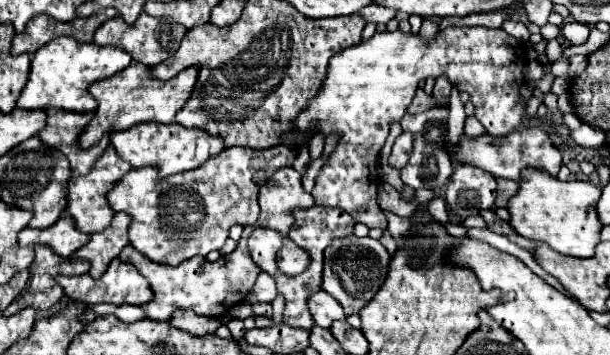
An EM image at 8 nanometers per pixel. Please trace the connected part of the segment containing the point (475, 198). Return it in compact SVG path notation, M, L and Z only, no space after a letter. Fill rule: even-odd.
M461 163L451 175L451 181L445 191L447 207L459 217L479 215L481 209L491 209L495 203L497 181L487 171L481 171L473 165Z

